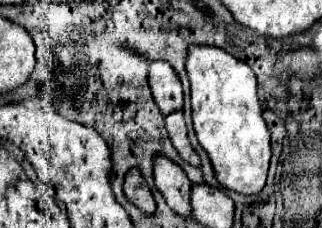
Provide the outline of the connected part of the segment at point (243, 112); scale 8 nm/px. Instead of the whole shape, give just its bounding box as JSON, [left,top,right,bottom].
[186,45,270,195]

